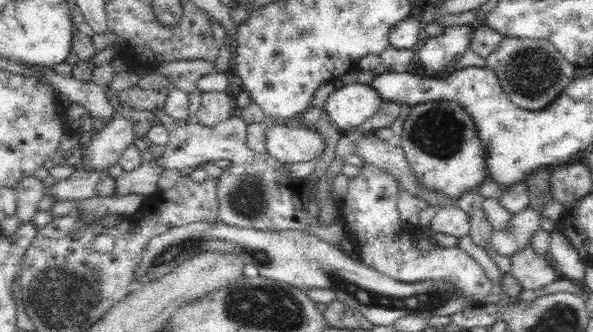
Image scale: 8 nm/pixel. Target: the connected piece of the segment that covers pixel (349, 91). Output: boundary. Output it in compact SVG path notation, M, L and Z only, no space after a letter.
M358 82L336 87L326 101L324 110L340 132L363 125L383 103L370 85Z

